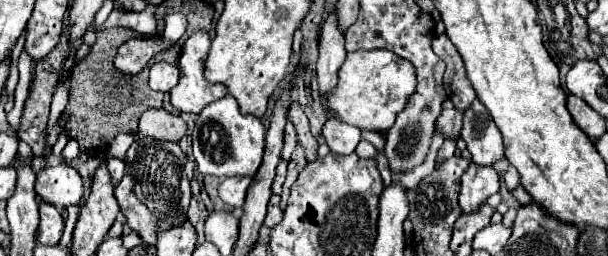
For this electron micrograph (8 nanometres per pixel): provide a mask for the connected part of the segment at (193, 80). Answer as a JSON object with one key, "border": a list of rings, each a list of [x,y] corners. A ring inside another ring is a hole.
{"border":[[[205,31],[193,33],[181,51],[179,69],[181,79],[171,89],[171,103],[181,113],[201,113],[211,101],[227,95],[225,85],[209,83],[203,75],[203,63],[211,47],[211,37]]]}

